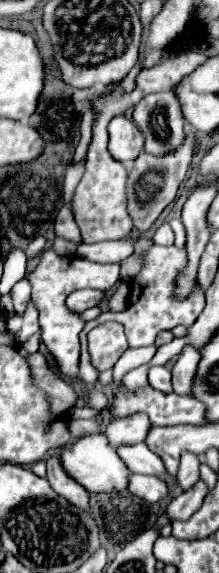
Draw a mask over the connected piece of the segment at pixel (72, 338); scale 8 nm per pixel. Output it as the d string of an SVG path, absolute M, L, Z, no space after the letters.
M52 248L40 254L36 268L28 274L28 282L32 284L32 302L40 314L38 322L42 328L42 342L46 344L48 352L54 356L58 372L74 382L80 380L78 378L78 360L80 360L78 334L82 332L86 320L82 320L80 314L68 310L66 298L70 292L80 288L108 290L116 284L118 274L120 274L120 264L98 264L80 256L58 256Z

